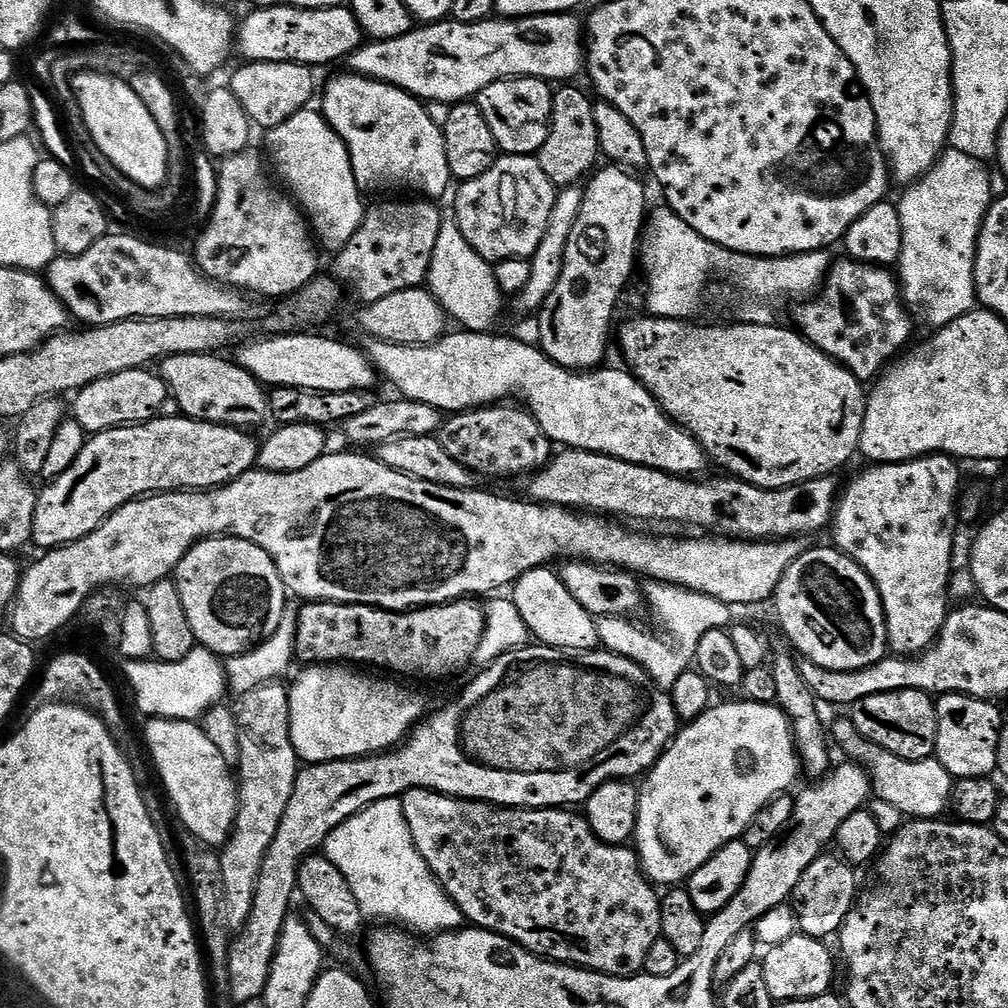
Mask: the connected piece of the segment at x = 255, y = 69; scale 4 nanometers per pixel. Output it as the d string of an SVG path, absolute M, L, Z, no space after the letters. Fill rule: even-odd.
M255 62L241 63L241 68L232 76L230 87L242 102L242 110L246 110L248 119L257 129L271 130L282 126L294 114L305 111L316 92L316 80L312 77L313 69L307 64L291 64L290 62Z

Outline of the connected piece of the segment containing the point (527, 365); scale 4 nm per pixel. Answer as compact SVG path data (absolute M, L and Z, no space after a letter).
M449 331L433 344L395 344L368 338L363 341L362 351L377 373L383 379L385 376L400 391L397 393L403 399L426 402L426 406L434 406L442 414L500 406L515 401L512 399L517 396L521 400L517 401L532 413L538 426L542 426L542 434L546 434L553 445L613 456L622 462L657 468L672 476L703 473L700 471L706 465L706 457L700 443L660 409L659 402L653 398L650 390L646 390L646 386L631 371L609 366L595 370L563 368L540 351L535 343L523 344L512 336L496 336L492 332L455 331Z

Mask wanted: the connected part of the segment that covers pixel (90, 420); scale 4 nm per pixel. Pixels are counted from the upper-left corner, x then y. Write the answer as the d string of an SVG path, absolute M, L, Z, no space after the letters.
M135 368L122 374L98 378L98 382L90 382L90 386L79 389L74 396L76 401L70 404L70 412L85 433L95 434L111 428L123 428L133 422L155 420L162 402L169 396L169 386L161 375L148 368Z

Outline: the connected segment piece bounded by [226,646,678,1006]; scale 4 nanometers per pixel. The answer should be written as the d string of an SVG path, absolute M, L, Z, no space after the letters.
M525 646L517 648L515 652L502 654L494 663L487 665L464 688L464 693L457 700L449 702L445 708L440 708L436 713L420 721L412 729L410 735L399 746L374 756L357 756L355 760L331 760L321 764L310 764L301 767L300 773L294 782L294 794L290 794L290 802L286 811L282 813L282 822L278 822L278 834L274 834L274 842L270 842L270 850L266 850L266 858L262 858L262 870L258 870L258 882L254 890L254 906L250 908L250 918L239 929L240 936L231 941L228 950L228 982L226 991L237 1000L237 1005L243 1006L251 1000L259 1000L266 990L266 982L270 978L270 970L274 962L276 947L282 934L283 924L286 922L292 908L292 895L297 895L298 870L300 862L305 856L319 853L323 849L326 838L342 822L346 822L363 808L369 808L379 800L391 800L403 797L404 793L415 788L429 788L441 792L443 796L455 796L462 800L483 800L485 804L495 804L501 808L568 808L569 806L583 805L607 780L631 781L632 776L643 777L653 768L656 761L664 755L664 749L672 743L678 731L678 717L672 697L665 689L660 688L646 674L642 666L638 666L630 658L619 656L607 650L589 652L574 652L566 649L549 648L545 646Z

